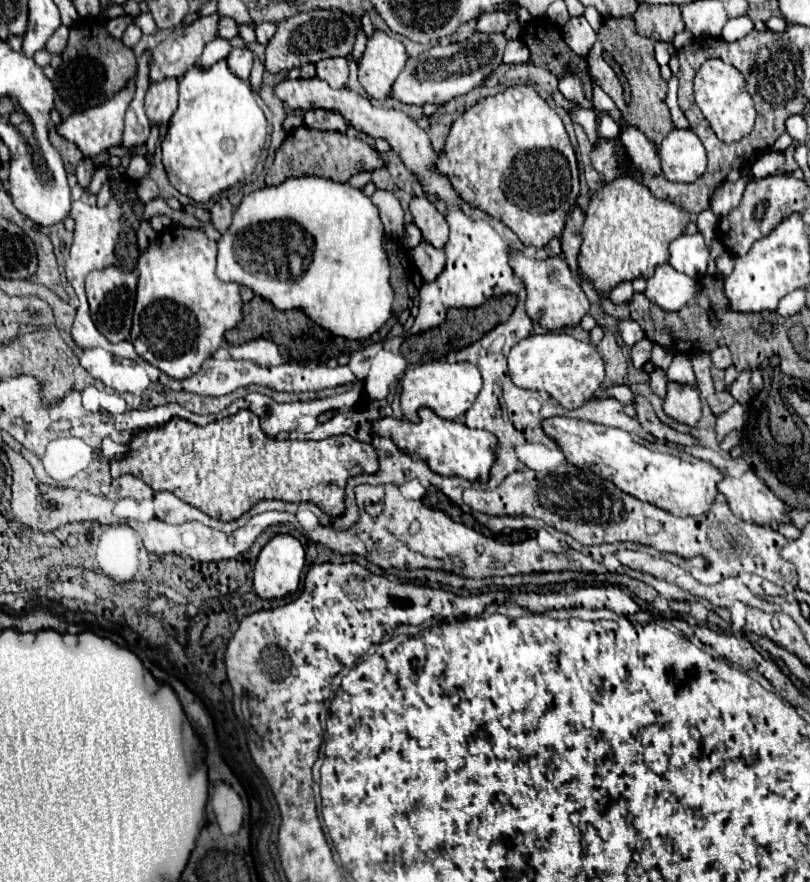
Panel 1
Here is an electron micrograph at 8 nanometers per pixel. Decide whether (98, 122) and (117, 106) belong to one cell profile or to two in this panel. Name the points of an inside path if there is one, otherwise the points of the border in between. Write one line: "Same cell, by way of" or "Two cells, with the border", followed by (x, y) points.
Same cell, by way of (105, 112)

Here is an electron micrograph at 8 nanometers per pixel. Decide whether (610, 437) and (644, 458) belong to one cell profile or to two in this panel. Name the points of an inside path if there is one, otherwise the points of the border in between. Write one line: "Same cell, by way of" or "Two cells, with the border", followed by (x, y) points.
Same cell, by way of (624, 457)

